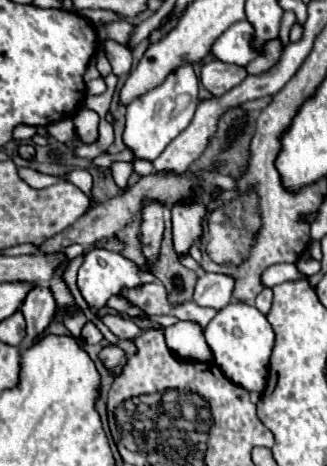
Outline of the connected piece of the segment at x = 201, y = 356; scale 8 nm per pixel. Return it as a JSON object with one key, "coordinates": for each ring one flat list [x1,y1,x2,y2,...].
{"coordinates":[[100,308,96,312,96,318,102,320,108,314,116,314,122,316,126,320,136,322,140,328,154,328,154,330,162,330,164,338,166,338,166,346,170,348,170,352,174,352,178,358,188,360,188,362,208,362,212,360,212,350,210,346,206,346,204,340,204,330,202,326,198,326,198,322,186,322,186,320,178,320,172,326,162,326,152,318,146,318,142,314,142,318,130,318,128,314,118,314,114,308]]}

